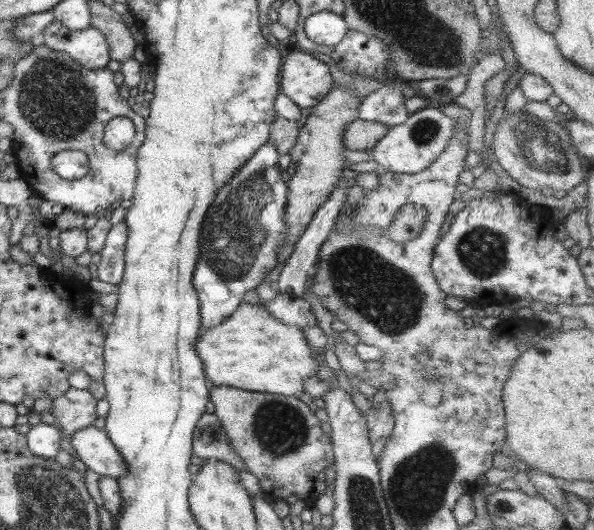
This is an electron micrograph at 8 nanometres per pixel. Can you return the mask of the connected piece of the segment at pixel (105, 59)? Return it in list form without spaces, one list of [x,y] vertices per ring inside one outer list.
[[[53,22],[43,30],[40,43],[55,51],[65,51],[85,69],[107,68],[111,61],[106,35],[93,26],[71,31],[61,22]]]

